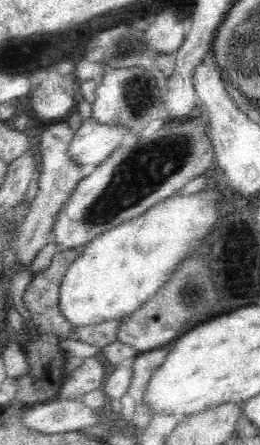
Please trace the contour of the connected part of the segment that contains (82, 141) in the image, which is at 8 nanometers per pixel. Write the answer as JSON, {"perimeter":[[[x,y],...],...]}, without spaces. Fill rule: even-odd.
{"perimeter":[[[93,117],[83,119],[69,143],[67,154],[81,165],[100,166],[128,135],[125,125],[102,125]]]}

